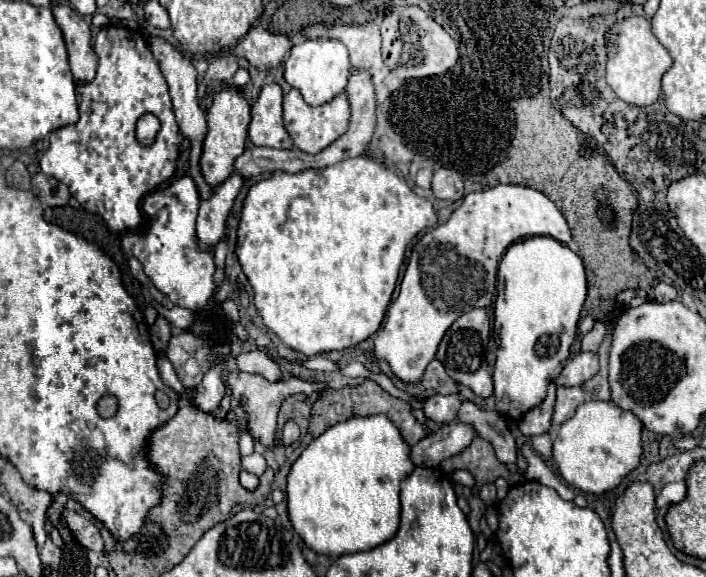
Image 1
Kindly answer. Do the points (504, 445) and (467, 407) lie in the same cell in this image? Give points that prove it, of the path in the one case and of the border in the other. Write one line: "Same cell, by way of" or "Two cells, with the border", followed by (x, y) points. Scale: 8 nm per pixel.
Same cell, by way of (482, 428)

